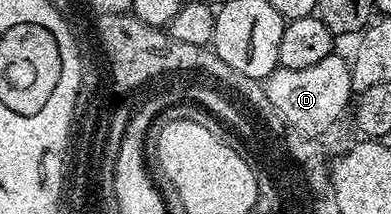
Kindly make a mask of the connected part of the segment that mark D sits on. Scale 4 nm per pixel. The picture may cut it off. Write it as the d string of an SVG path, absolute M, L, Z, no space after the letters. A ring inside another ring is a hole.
M332 55L321 59L321 63L313 63L313 67L285 69L276 67L265 79L268 101L279 114L284 124L292 125L315 134L318 130L322 135L334 127L339 116L353 101L351 83L351 65L345 56Z

